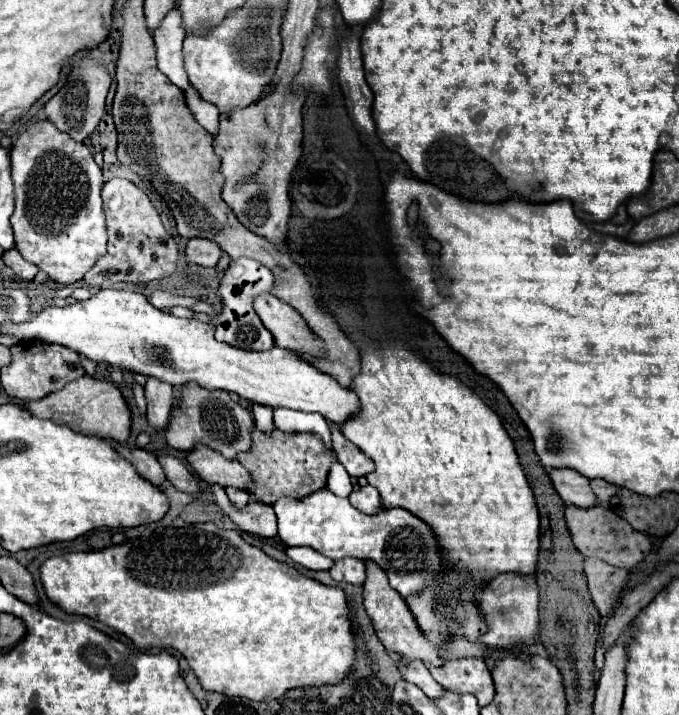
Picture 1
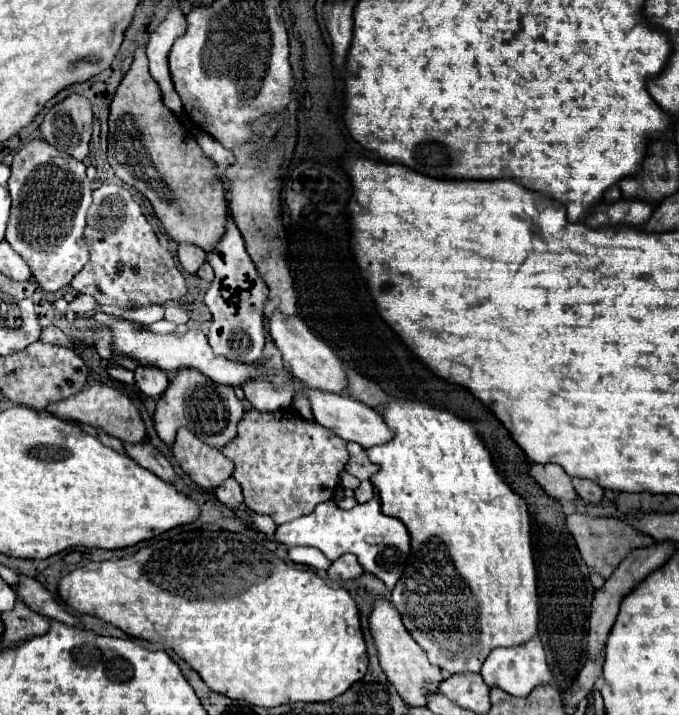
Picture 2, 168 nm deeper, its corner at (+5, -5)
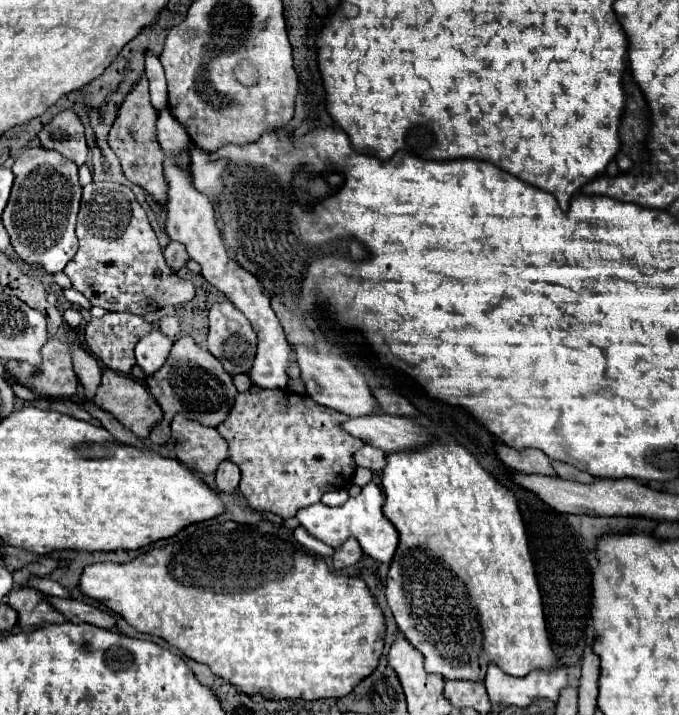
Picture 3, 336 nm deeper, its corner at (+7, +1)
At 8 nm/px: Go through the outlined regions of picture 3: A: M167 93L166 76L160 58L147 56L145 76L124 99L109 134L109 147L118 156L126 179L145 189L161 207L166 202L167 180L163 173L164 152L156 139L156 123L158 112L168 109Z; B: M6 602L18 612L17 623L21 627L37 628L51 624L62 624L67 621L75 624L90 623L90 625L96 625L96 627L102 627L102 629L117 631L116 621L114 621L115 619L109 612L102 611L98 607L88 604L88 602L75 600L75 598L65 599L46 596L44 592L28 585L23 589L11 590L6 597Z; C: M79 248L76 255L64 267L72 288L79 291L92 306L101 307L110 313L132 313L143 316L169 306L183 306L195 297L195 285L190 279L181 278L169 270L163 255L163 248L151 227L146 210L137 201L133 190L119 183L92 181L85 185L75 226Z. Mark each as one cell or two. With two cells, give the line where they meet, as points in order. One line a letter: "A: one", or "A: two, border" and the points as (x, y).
A: two, border (146, 76), (150, 104), (157, 112)
B: two, border (47, 596), (47, 600), (63, 614), (66, 620)
C: one

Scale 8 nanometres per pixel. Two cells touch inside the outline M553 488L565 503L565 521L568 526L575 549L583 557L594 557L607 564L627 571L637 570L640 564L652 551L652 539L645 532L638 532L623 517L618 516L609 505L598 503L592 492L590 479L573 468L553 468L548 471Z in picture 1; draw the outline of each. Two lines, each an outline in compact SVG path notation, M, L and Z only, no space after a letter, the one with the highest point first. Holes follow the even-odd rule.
M553 468L548 471L548 476L565 505L587 509L599 504L592 492L590 479L573 468Z
M600 504L591 508L579 508L566 505L565 521L568 526L575 549L583 557L594 557L607 564L627 571L637 570L640 564L652 551L652 539L645 532L638 532L623 517L618 516L609 505Z

